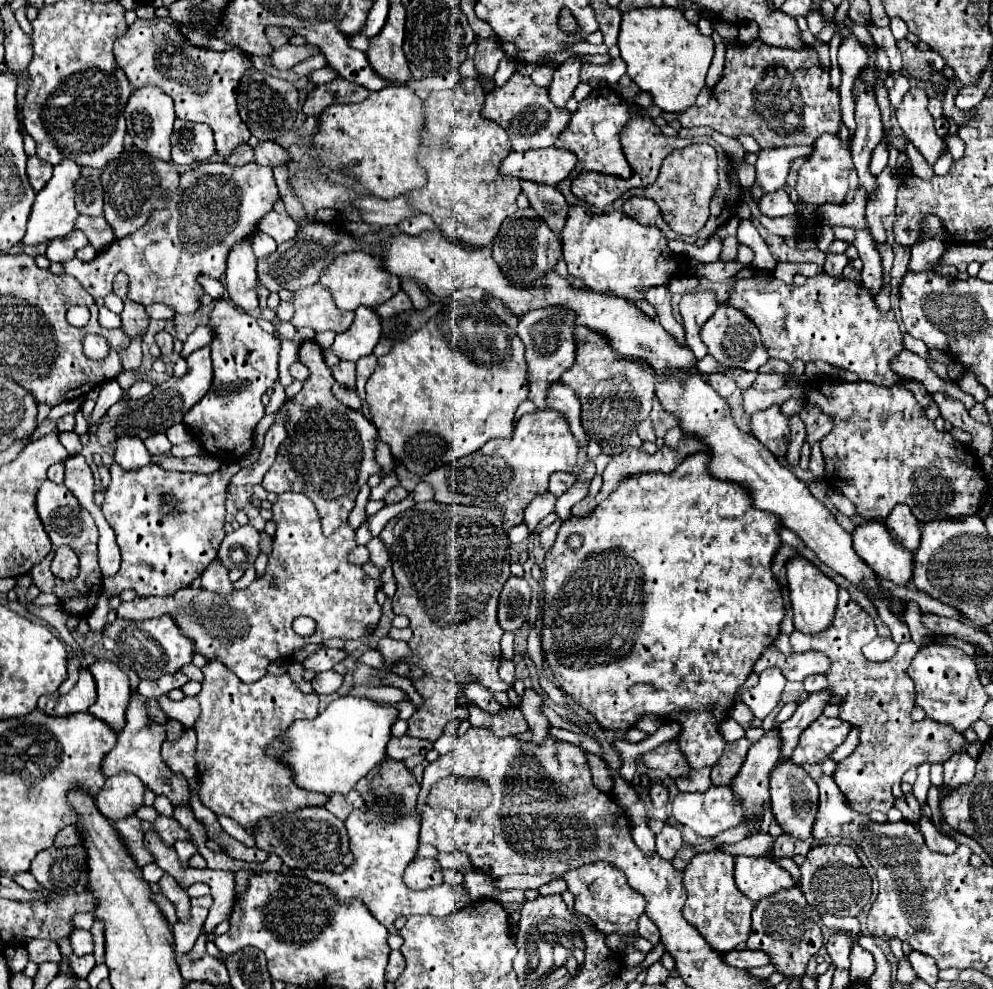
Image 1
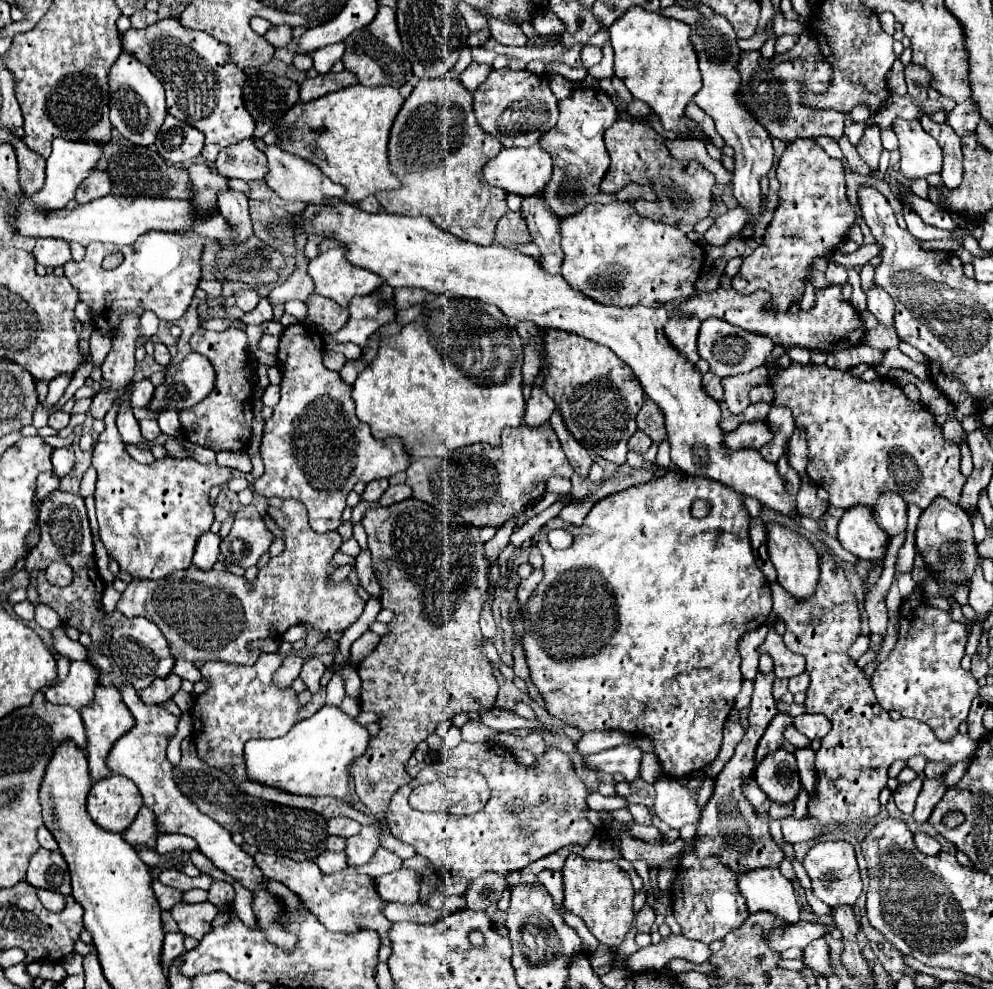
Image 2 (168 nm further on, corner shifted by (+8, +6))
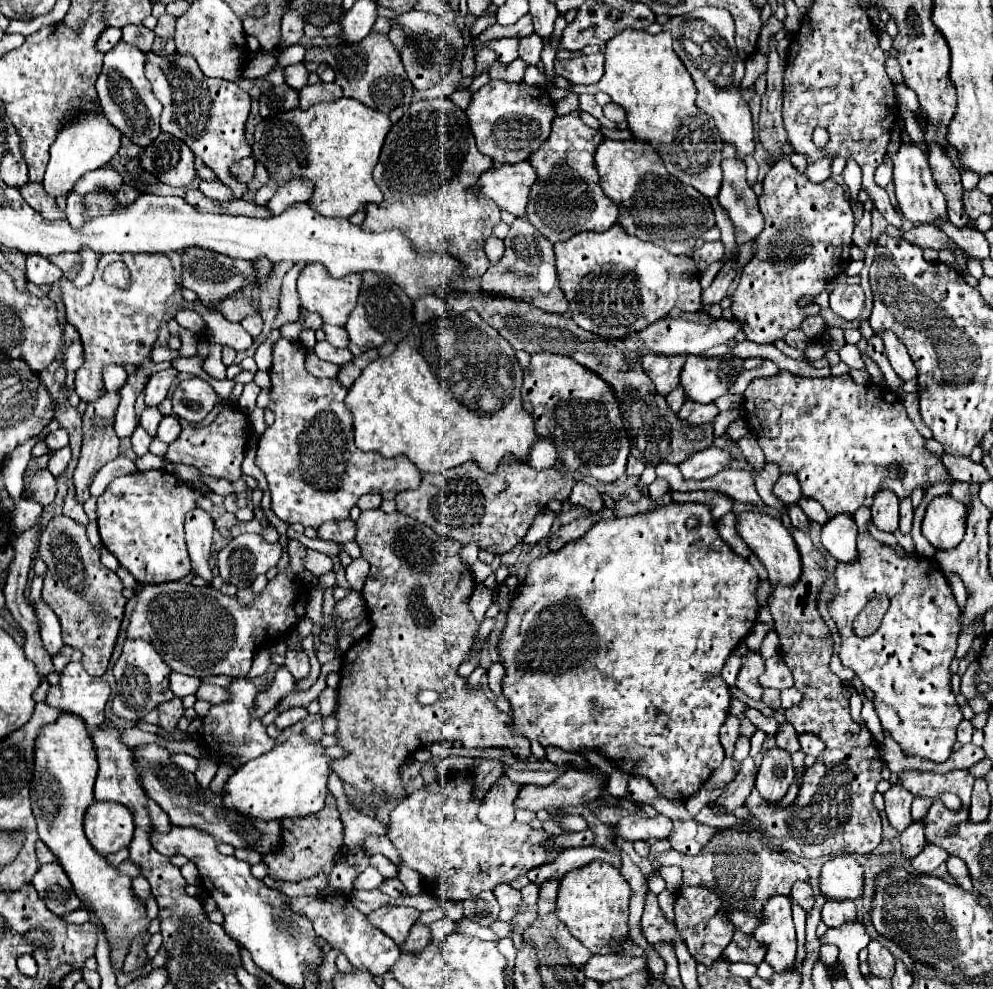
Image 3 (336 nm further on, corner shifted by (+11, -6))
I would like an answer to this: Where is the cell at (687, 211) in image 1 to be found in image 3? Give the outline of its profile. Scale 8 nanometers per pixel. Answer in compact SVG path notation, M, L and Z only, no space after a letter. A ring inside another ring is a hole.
M578 112L558 116L552 122L548 140L528 158L536 170L536 184L530 188L526 220L552 244L564 242L578 232L604 232L618 218L618 204L604 196L594 168L594 152L604 140L600 130L586 126Z

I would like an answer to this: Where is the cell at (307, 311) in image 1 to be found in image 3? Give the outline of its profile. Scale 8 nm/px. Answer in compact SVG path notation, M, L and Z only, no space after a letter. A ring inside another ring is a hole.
M324 324L322 328L326 332L326 340L336 348L348 348L348 332L342 326L330 326Z

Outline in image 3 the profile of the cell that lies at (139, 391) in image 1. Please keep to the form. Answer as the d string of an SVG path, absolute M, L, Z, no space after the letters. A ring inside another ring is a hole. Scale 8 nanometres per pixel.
M144 408L142 418L140 418L140 426L142 426L150 436L156 436L156 430L158 430L160 420L162 420L162 414L158 412L158 408Z

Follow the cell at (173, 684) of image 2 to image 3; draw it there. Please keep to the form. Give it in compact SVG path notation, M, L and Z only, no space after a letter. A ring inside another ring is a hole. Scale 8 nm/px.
M174 698L174 700L170 700L170 702L164 702L164 704L160 704L158 708L154 708L154 710L144 718L144 722L156 724L158 728L164 728L166 732L172 732L172 730L176 730L178 720L180 720L182 716L184 716L182 700L180 700L180 698Z

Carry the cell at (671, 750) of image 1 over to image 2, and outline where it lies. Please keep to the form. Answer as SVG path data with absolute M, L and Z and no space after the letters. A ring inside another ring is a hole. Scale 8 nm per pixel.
M617 746L599 754L591 754L585 758L585 762L589 764L589 768L599 770L599 772L609 772L609 774L623 774L627 780L633 780L639 774L639 766L641 766L641 758L643 752L633 746Z

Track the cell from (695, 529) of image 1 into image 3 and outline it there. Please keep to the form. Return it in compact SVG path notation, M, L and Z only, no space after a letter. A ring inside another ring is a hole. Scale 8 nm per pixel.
M668 504L664 508L656 508L648 514L636 516L616 516L612 520L604 520L594 524L580 540L566 544L560 552L544 554L536 558L518 592L510 600L510 608L506 614L506 626L502 630L498 652L500 662L506 668L506 676L502 680L502 694L512 706L512 730L516 736L524 736L528 740L538 740L544 748L556 746L568 752L594 750L616 764L616 768L630 776L648 778L654 788L672 800L688 800L696 794L710 774L722 764L724 748L718 740L720 726L724 724L730 708L730 690L720 676L720 670L728 656L736 650L736 646L750 634L758 618L758 602L756 602L756 586L758 574L756 570L738 554L734 554L728 544L722 542L716 530L716 522L710 514L710 508L704 504ZM696 516L700 526L694 530L686 528L686 520Z

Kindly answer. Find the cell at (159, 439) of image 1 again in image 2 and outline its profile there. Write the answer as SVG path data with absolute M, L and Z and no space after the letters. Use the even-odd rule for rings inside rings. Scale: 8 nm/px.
M141 420L139 424L141 424L141 434L143 434L145 442L153 442L161 434L157 420Z

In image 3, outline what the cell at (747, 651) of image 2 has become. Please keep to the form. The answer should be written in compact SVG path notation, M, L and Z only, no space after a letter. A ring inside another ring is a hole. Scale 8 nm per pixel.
M742 644L728 660L726 660L726 664L724 664L724 668L722 668L722 678L724 678L724 682L728 684L728 686L736 686L736 674L738 674L738 670L740 670L740 660L742 660L742 654L746 654L746 646Z

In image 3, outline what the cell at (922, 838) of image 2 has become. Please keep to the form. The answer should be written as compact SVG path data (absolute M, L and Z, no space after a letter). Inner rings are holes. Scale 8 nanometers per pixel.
M926 844L924 850L912 858L912 868L916 870L916 874L932 874L942 862L946 862L948 858L948 852L940 846L932 846L932 844Z

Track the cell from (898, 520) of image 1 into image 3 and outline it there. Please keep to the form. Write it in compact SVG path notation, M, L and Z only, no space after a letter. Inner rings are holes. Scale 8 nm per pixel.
M880 490L872 502L872 522L884 530L894 532L898 528L898 496L892 490Z

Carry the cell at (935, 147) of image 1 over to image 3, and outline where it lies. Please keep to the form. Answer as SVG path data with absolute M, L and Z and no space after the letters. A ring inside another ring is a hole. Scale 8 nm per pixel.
M902 144L900 150L890 160L894 164L896 200L898 200L898 206L904 214L904 218L908 218L914 224L920 224L920 222L926 222L926 224L946 222L948 220L946 200L944 200L944 194L938 190L938 186L932 178L928 158L924 156L924 152L916 144Z

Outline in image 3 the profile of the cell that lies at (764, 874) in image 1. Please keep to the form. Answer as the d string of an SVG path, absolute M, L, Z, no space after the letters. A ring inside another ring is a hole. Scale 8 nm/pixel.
M774 896L768 900L762 912L762 924L754 930L754 938L766 946L764 962L768 962L774 972L794 968L796 934L790 900L786 896Z

